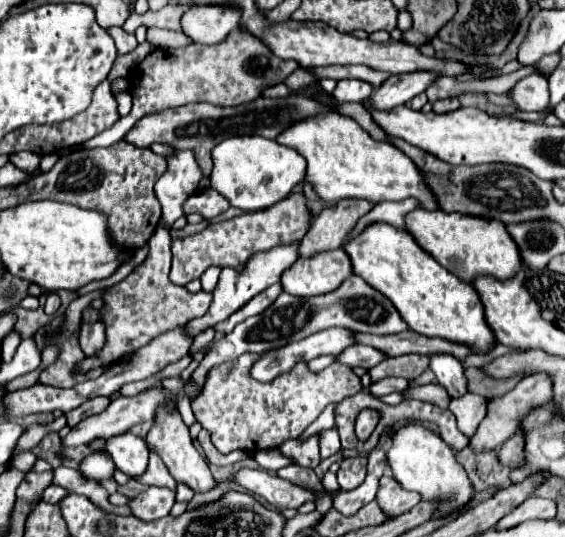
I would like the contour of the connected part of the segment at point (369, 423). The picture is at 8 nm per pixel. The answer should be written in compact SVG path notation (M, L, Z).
M370 409L362 411L358 415L358 419L356 419L356 435L358 435L358 439L368 439L370 433L374 431L374 427L376 427L376 421L378 421L376 411L370 411Z

